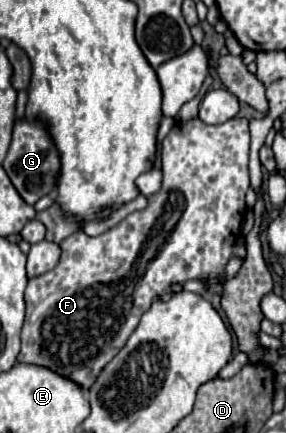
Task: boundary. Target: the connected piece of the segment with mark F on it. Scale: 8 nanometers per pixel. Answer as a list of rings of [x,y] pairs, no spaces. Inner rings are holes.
[[[200,118],[176,122],[170,134],[162,140],[162,188],[148,196],[144,210],[128,214],[116,228],[90,238],[82,230],[60,242],[62,258],[58,266],[42,276],[36,276],[26,286],[26,322],[22,328],[22,350],[18,362],[46,366],[88,390],[98,372],[118,354],[128,336],[140,322],[140,316],[150,308],[154,296],[180,290],[184,280],[220,276],[232,256],[232,246],[240,236],[240,224],[246,210],[249,121],[232,118],[224,124],[204,124]]]

